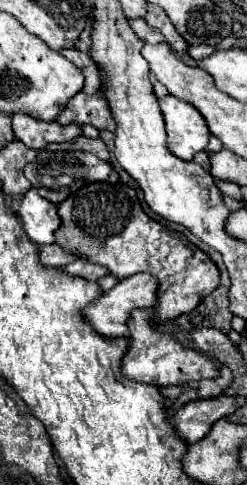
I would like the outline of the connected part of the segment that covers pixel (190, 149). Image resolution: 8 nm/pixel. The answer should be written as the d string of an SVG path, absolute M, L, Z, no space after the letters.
M166 96L160 100L160 108L166 120L168 146L172 154L182 160L192 160L196 152L206 150L210 130L204 116L186 100Z

